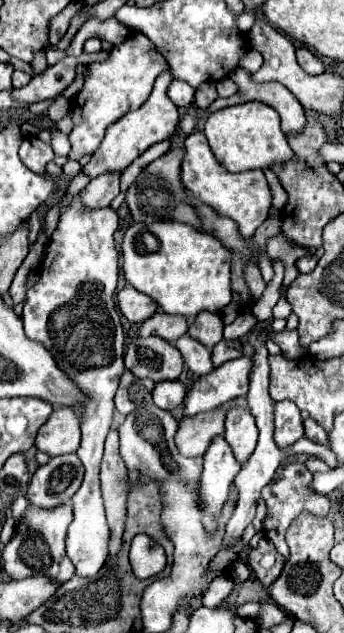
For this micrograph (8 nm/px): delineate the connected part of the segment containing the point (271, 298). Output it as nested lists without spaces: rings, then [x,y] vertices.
[[[274,260],[274,278],[272,282],[268,282],[262,298],[252,306],[252,314],[264,322],[272,318],[272,308],[276,306],[278,298],[280,298],[280,286],[282,286],[282,278],[284,278],[284,264],[282,260]]]

